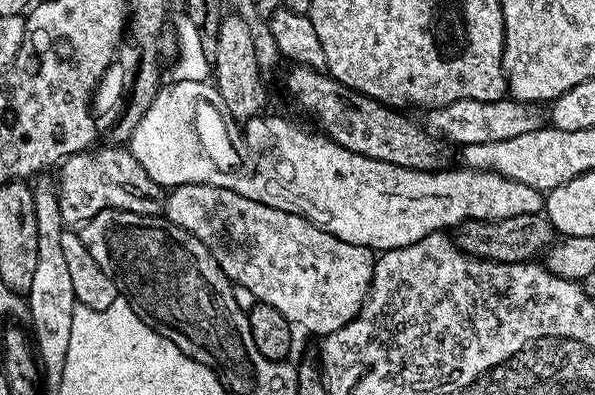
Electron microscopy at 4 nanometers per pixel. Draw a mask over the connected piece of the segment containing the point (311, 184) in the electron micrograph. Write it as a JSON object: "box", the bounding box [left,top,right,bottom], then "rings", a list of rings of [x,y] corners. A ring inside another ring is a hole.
{"box":[130,81,544,253],"rings":[[[168,81],[161,86],[158,94],[154,97],[154,101],[150,105],[150,109],[146,109],[146,113],[142,117],[142,121],[138,121],[138,125],[134,129],[130,140],[130,150],[136,159],[137,165],[146,172],[153,181],[162,189],[171,189],[173,187],[181,187],[187,183],[209,183],[211,187],[221,187],[222,189],[230,189],[234,193],[242,193],[242,197],[250,197],[250,201],[258,201],[262,205],[270,205],[270,209],[282,209],[286,213],[294,213],[302,216],[307,223],[313,223],[318,229],[325,230],[334,237],[338,237],[347,243],[354,245],[362,245],[367,247],[373,253],[383,253],[393,251],[399,247],[406,245],[414,245],[414,241],[422,241],[422,237],[434,235],[443,232],[444,227],[455,229],[462,223],[467,223],[469,219],[477,219],[478,221],[498,221],[506,217],[522,217],[522,213],[541,214],[544,210],[544,199],[541,192],[535,191],[532,187],[522,185],[513,179],[505,179],[504,176],[494,173],[493,171],[474,171],[471,169],[459,169],[460,171],[446,171],[447,169],[433,169],[430,171],[419,171],[414,168],[403,168],[401,165],[394,165],[386,161],[375,160],[372,157],[360,156],[358,153],[350,152],[340,147],[332,139],[325,137],[323,134],[311,135],[308,131],[303,131],[296,123],[291,123],[288,119],[276,115],[268,123],[268,139],[264,135],[260,135],[260,130],[264,127],[264,119],[257,117],[247,120],[246,127],[249,127],[248,135],[252,140],[248,143],[248,151],[256,158],[256,167],[252,163],[248,163],[248,159],[244,156],[244,135],[240,131],[224,131],[220,135],[220,143],[224,146],[224,151],[233,159],[233,163],[224,163],[219,167],[216,164],[216,127],[212,123],[208,123],[208,119],[212,119],[216,115],[217,108],[215,106],[207,107],[204,102],[219,104],[220,95],[216,91],[215,86],[211,82],[205,81]]]}

